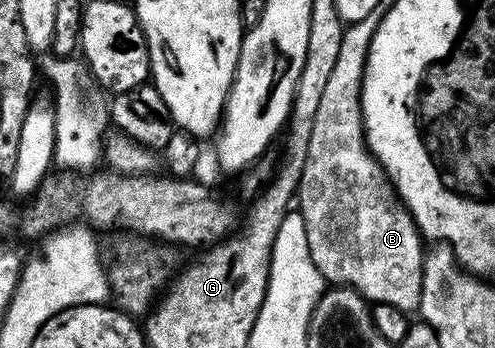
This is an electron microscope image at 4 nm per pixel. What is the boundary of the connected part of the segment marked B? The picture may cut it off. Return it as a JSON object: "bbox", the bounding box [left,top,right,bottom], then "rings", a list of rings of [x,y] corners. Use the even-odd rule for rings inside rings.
{"bbox":[295,70,426,312],"rings":[[[345,70],[331,74],[331,80],[327,80],[323,87],[323,97],[319,99],[319,108],[315,112],[315,125],[311,128],[311,140],[307,144],[307,160],[303,164],[295,206],[307,228],[311,260],[326,283],[357,290],[370,303],[393,305],[401,311],[413,312],[418,309],[423,288],[426,256],[426,251],[421,248],[423,235],[401,201],[396,186],[389,181],[388,174],[365,145],[360,88],[361,79],[357,74],[349,74],[349,78],[345,78]]]}

